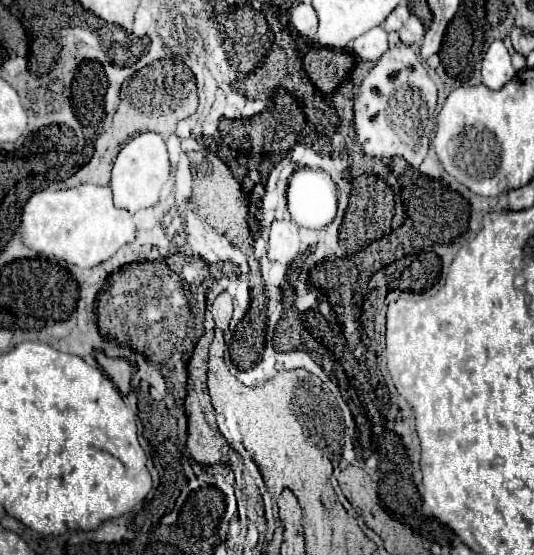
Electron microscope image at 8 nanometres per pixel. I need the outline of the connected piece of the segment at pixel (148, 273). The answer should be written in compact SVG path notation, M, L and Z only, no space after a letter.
M143 261L131 263L119 269L109 277L107 287L97 297L97 325L101 335L115 339L117 343L127 343L131 349L135 343L141 343L141 353L161 371L167 381L169 393L175 397L175 403L183 403L185 399L185 385L187 385L187 361L193 355L193 347L199 337L205 333L203 321L189 321L189 295L181 277L171 271L165 261Z

